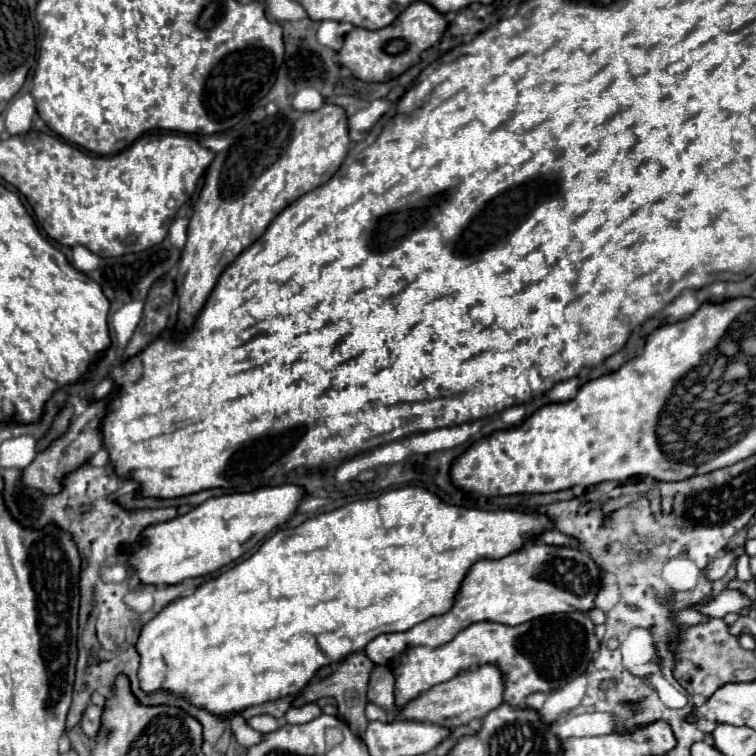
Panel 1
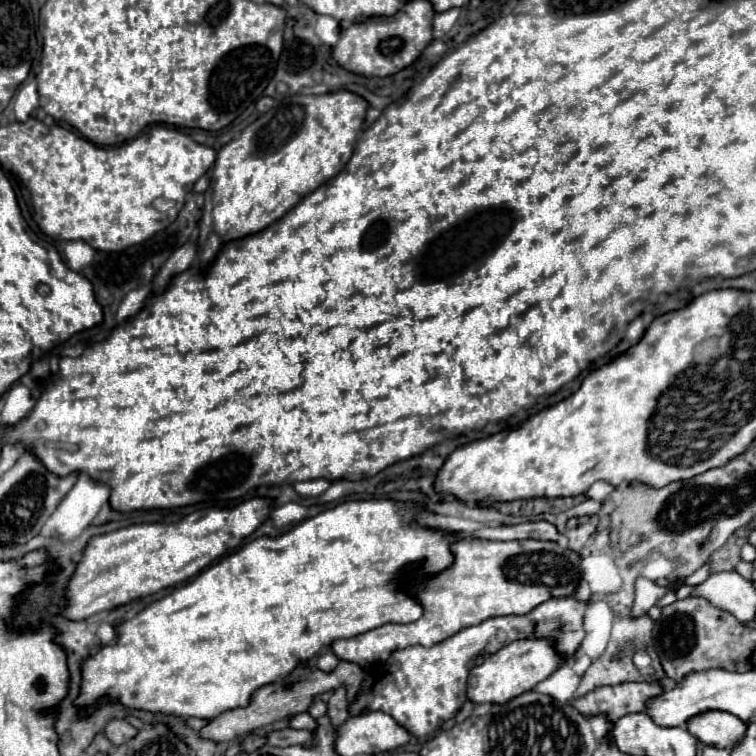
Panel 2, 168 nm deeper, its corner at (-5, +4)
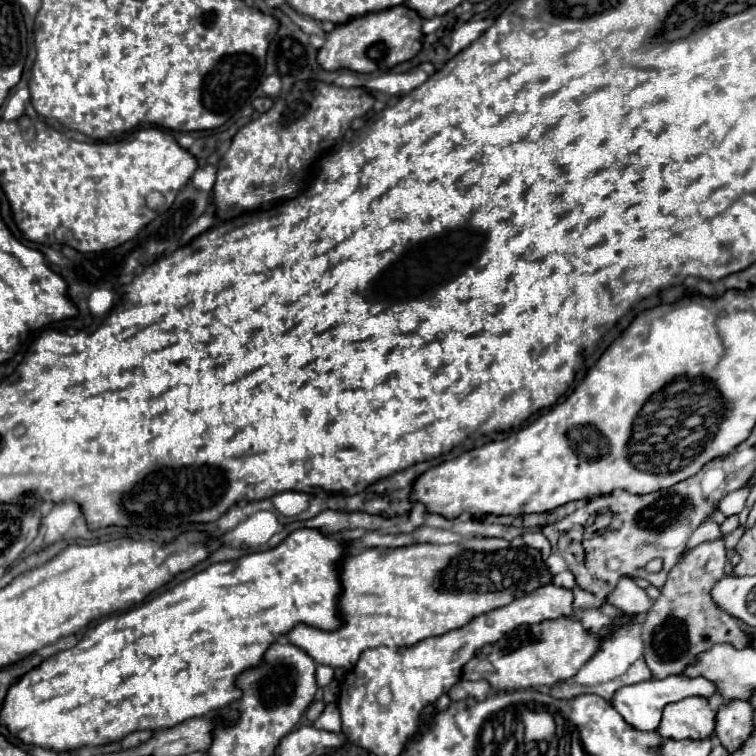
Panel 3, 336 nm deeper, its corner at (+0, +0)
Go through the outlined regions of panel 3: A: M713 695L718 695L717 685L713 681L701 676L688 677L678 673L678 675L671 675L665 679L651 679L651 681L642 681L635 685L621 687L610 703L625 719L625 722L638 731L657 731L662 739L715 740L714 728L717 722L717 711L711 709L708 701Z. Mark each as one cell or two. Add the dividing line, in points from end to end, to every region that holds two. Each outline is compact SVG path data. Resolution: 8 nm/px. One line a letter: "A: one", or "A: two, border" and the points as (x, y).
A: two, border (707, 699), (687, 696), (671, 702), (661, 712), (661, 720), (656, 730)

